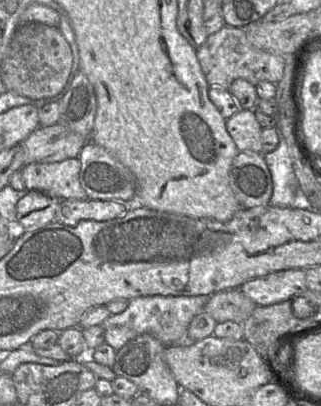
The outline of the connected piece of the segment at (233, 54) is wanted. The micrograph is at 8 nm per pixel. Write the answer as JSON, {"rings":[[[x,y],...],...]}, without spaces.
{"rings":[[[223,26],[207,36],[196,52],[202,72],[211,87],[228,90],[236,79],[245,79],[255,86],[262,81],[277,84],[284,75],[286,57],[255,47],[240,27]]]}

